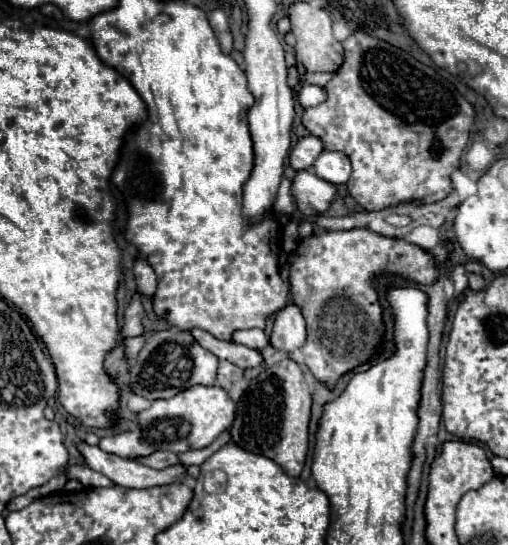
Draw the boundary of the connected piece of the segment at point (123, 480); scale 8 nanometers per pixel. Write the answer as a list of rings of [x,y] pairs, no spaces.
[[[78,442],[76,448],[80,450],[88,468],[108,476],[110,480],[114,480],[118,486],[124,488],[152,488],[186,480],[182,464],[170,466],[166,470],[154,470],[136,460],[124,460],[116,454],[106,454],[98,446],[90,446],[86,442]]]

